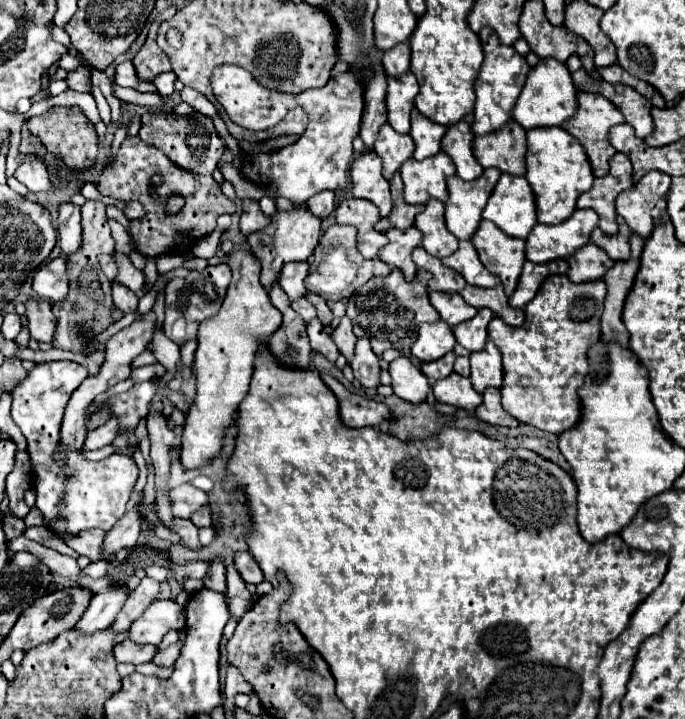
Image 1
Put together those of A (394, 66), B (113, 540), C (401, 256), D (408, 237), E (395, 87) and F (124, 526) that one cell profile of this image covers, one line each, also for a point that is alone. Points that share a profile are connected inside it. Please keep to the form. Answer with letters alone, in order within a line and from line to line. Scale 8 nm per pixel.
A
B F
C D
E

